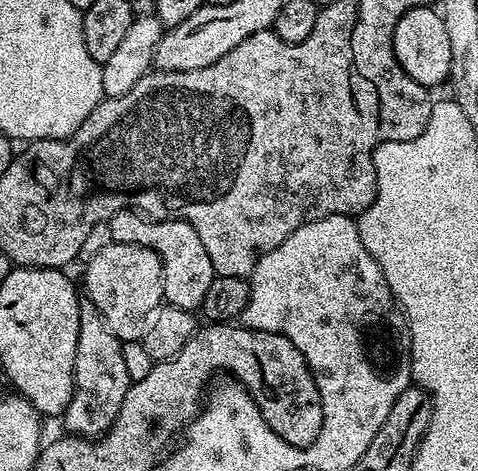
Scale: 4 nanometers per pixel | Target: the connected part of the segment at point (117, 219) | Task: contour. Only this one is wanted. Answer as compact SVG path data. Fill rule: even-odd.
M135 209L114 213L107 222L112 242L129 243L139 247L148 247L158 253L164 262L164 297L173 307L181 307L190 312L203 308L206 289L217 277L210 253L202 245L202 237L182 219L161 219L153 221Z

